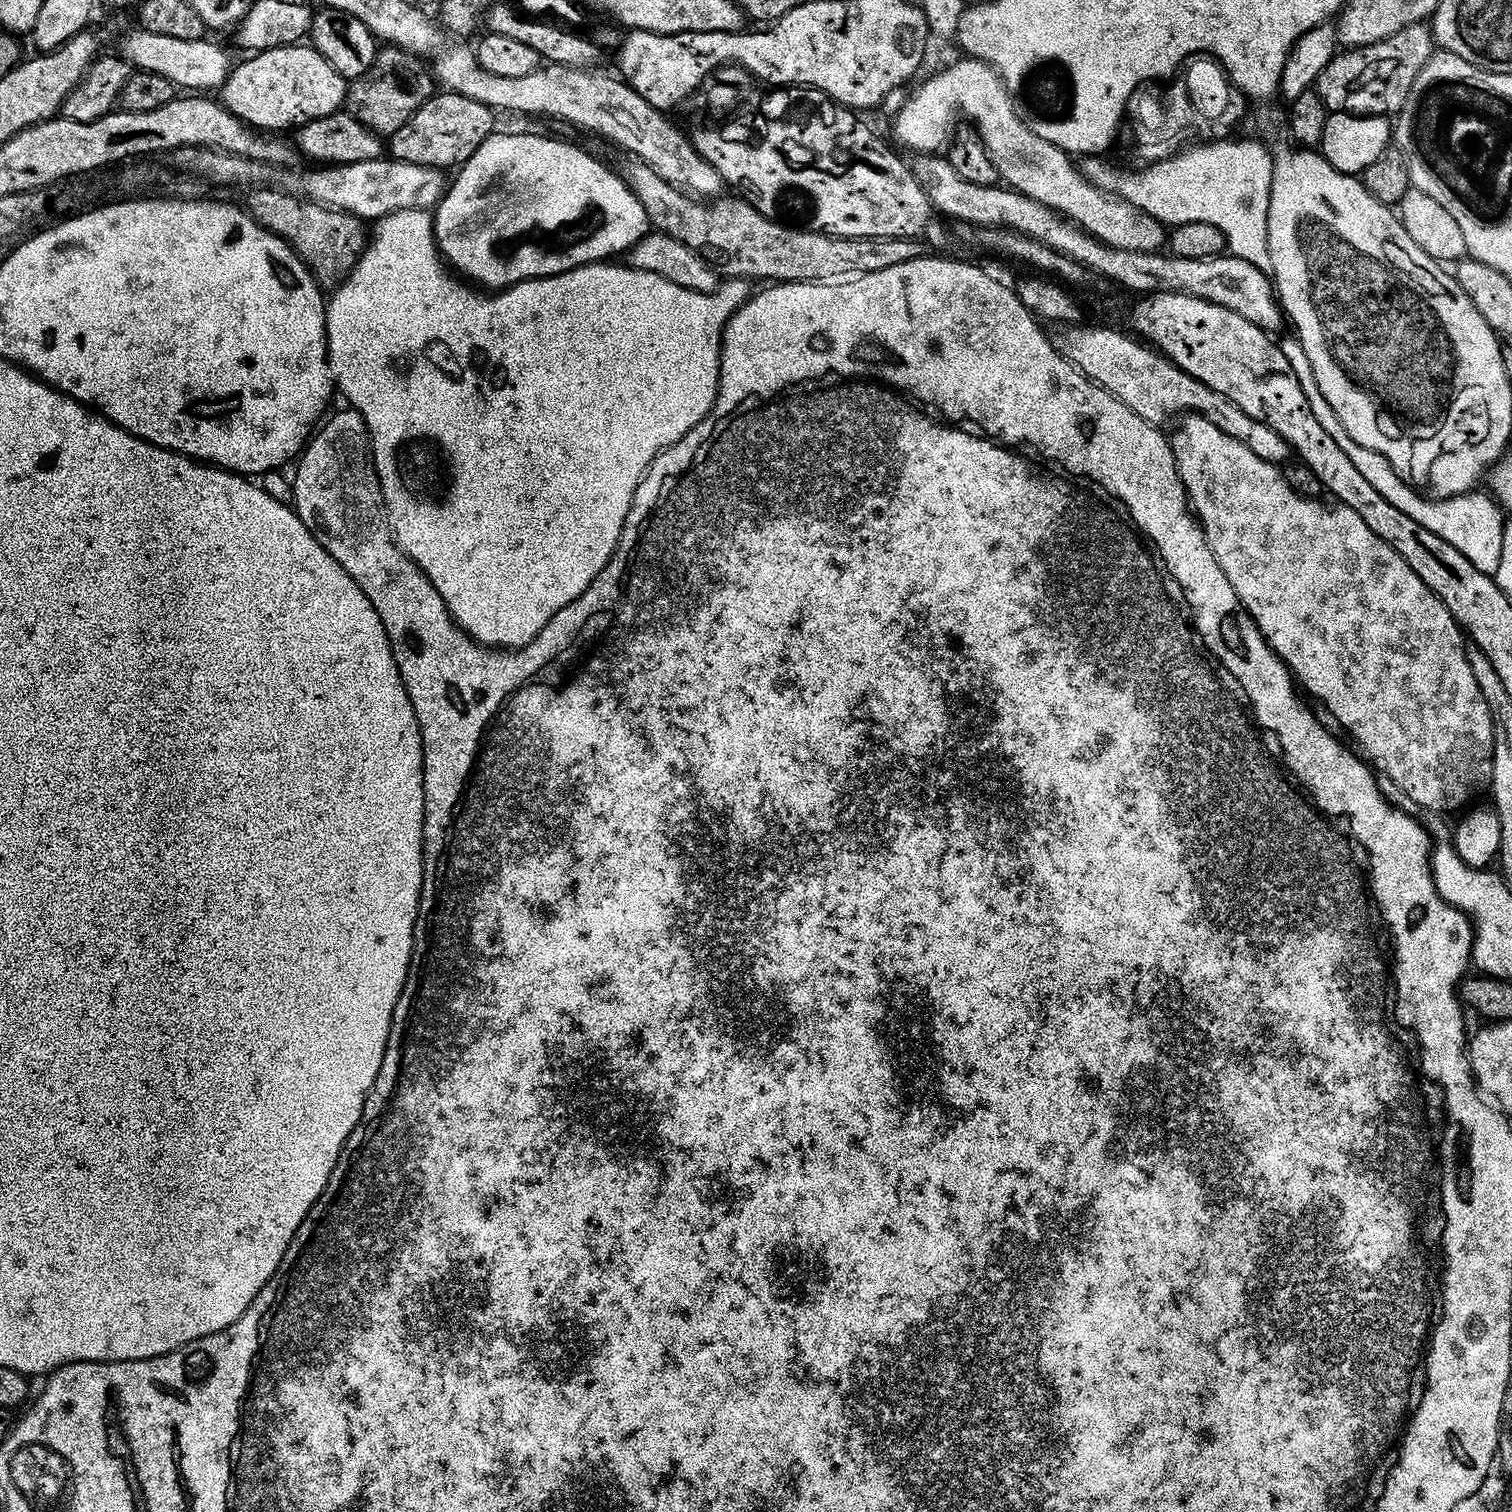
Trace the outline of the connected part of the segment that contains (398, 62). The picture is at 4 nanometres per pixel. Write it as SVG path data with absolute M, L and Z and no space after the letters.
M384 46L376 53L376 61L364 75L351 81L346 88L346 110L358 122L384 138L391 138L406 122L410 114L434 95L434 76L419 64L415 55L399 46Z

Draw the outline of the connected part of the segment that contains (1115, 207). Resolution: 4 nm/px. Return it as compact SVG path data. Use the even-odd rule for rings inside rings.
M960 58L957 64L949 66L945 72L932 76L904 105L896 116L896 136L908 148L913 148L916 154L936 154L949 147L948 139L956 128L956 111L961 108L970 119L976 120L975 131L988 149L994 162L999 179L1007 187L1026 194L1048 208L1054 208L1063 214L1073 224L1089 232L1091 236L1118 250L1138 250L1139 252L1159 253L1166 244L1166 228L1158 218L1146 214L1146 210L1138 210L1111 193L1100 191L1095 185L1085 179L1083 173L1072 165L1073 157L1063 152L1058 146L1046 142L1046 138L1038 138L1025 125L1024 120L1016 112L1014 97L1008 87L996 73L995 68L975 58Z

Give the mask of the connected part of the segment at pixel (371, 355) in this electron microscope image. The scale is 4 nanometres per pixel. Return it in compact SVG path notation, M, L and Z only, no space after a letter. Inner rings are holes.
M422 208L398 210L388 216L380 217L379 220L375 221L374 228L376 228L376 233L373 236L371 233L364 253L360 256L360 261L352 267L352 271L344 277L339 287L333 291L337 292L330 296L327 301L324 317L326 318L326 330L328 331L329 361L352 360L352 368L344 368L341 372L338 372L338 388L339 391L341 388L342 391L348 392L349 398L352 399L351 407L360 413L368 427L370 451L376 467L376 476L380 480L380 492L384 496L384 515L388 521L388 529L392 531L392 539L395 540L401 552L406 556L411 556L412 561L424 571L426 578L434 586L434 590L438 590L448 615L476 643L495 646L500 650L527 649L536 639L538 633L546 626L546 622L550 622L550 618L554 618L554 614L558 614L558 610L562 610L562 606L574 602L574 598L581 596L586 590L586 586L590 586L590 582L594 582L596 575L606 566L606 562L611 558L618 538L622 534L622 526L626 522L626 514L632 505L636 488L640 485L640 479L651 466L654 457L659 452L665 452L667 448L677 444L696 424L705 423L706 417L712 411L713 404L716 403L716 393L720 390L720 348L723 342L724 328L729 317L752 295L751 283L745 277L731 277L725 279L713 293L704 294L678 286L678 284L674 284L674 282L670 282L670 280L654 272L634 269L625 266L623 263L621 265L616 264L620 262L597 262L584 264L581 268L564 272L561 276L543 276L541 280L523 280L517 284L510 284L507 288L497 291L495 294L489 294L487 291L477 290L472 286L464 287L465 281L460 278L457 279L446 267L446 261L441 256L440 249L436 247L436 230L431 211ZM568 292L577 292L577 296L568 297Z

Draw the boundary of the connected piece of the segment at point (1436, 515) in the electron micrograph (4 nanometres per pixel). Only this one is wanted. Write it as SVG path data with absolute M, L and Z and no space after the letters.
M1294 338L1281 339L1279 345L1282 354L1286 356L1286 362L1290 362L1290 370L1294 372L1294 378L1298 380L1302 394L1306 394L1310 414L1314 414L1314 418L1318 418L1322 430L1326 430L1326 434L1330 434L1330 438L1338 444L1338 450L1342 450L1342 454L1346 454L1346 458L1350 458L1350 462L1354 462L1358 474L1362 474L1362 478L1366 478L1366 482L1370 482L1370 486L1374 486L1374 490L1378 490L1378 494L1382 494L1382 498L1386 498L1386 502L1390 502L1390 506L1398 506L1398 510L1402 510L1402 514L1406 514L1408 521L1415 527L1417 524L1418 527L1433 532L1438 539L1445 540L1452 547L1449 549L1453 553L1468 558L1480 572L1491 576L1495 575L1500 563L1500 556L1502 556L1505 521L1501 509L1495 503L1488 504L1489 493L1473 490L1463 496L1447 498L1429 498L1427 495L1421 494L1392 469L1386 458L1382 458L1374 450L1366 450L1364 446L1358 446L1354 442L1354 438L1350 438L1350 434L1346 434L1342 422L1338 422L1338 414L1334 414L1334 410L1330 410L1330 402L1326 402L1326 398L1322 398L1322 392L1318 390L1318 382L1314 382L1314 370L1310 370L1306 350L1302 350L1299 341Z

